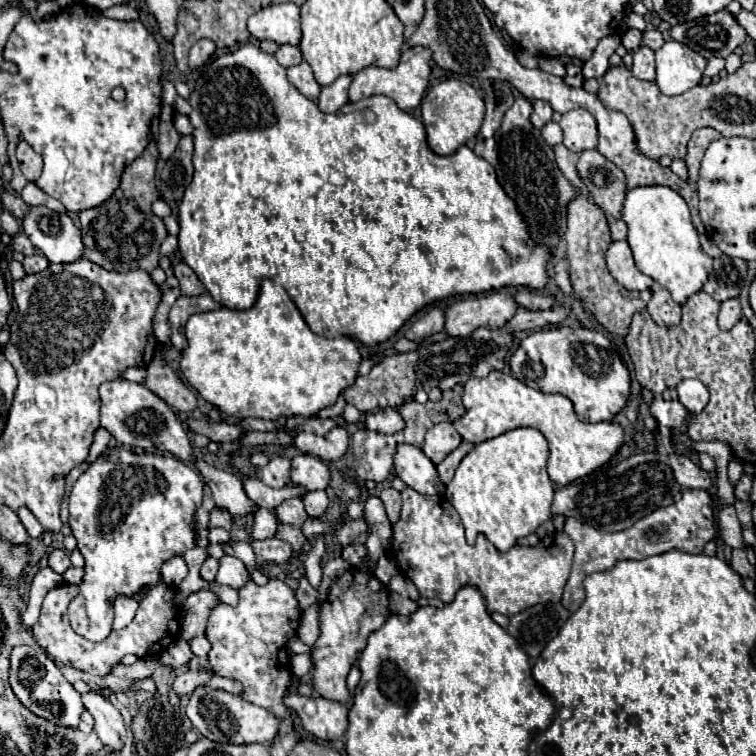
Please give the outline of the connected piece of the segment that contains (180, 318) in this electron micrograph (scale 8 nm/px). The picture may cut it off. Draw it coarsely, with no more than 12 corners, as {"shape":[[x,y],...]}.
{"shape":[[210,294],[180,296],[170,310],[172,346],[186,348],[184,324],[196,312],[218,310]]}

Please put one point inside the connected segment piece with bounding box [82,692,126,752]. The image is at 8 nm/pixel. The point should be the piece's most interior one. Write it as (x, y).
(110, 728)

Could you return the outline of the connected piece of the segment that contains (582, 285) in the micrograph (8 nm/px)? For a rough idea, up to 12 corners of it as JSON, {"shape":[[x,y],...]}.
{"shape":[[578,188],[568,202],[566,258],[574,296],[626,336],[646,294],[606,268],[604,210]]}

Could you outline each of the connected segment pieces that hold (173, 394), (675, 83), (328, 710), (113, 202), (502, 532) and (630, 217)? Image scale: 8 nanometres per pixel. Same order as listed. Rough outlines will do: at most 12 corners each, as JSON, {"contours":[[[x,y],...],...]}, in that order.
{"contours":[[[156,352],[146,388],[176,412],[194,412],[196,396]],[[668,40],[656,50],[666,96],[700,84],[706,58]],[[298,692],[284,703],[314,740],[338,740],[348,708]],[[156,140],[100,206],[80,212],[84,258],[112,272],[158,268],[168,236],[150,210]],[[548,442],[476,444],[446,498],[500,552],[552,516]],[[668,186],[632,188],[622,220],[638,270],[682,306],[712,256]]]}

